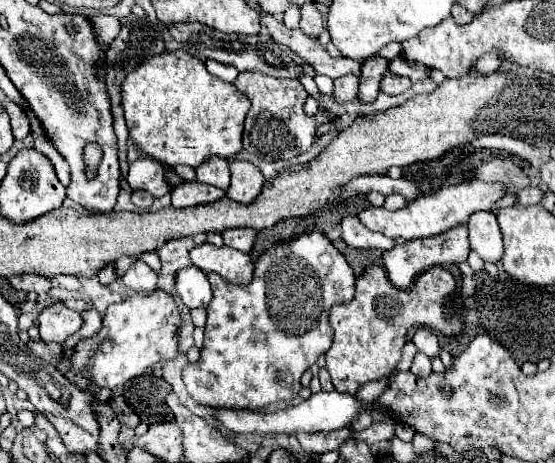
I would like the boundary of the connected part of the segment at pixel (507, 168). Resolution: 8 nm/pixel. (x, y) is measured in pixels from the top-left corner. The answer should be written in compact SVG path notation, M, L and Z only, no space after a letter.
M493 158L483 162L475 172L475 180L497 182L505 186L505 194L519 194L521 190L533 186L527 172L515 166L509 158Z

